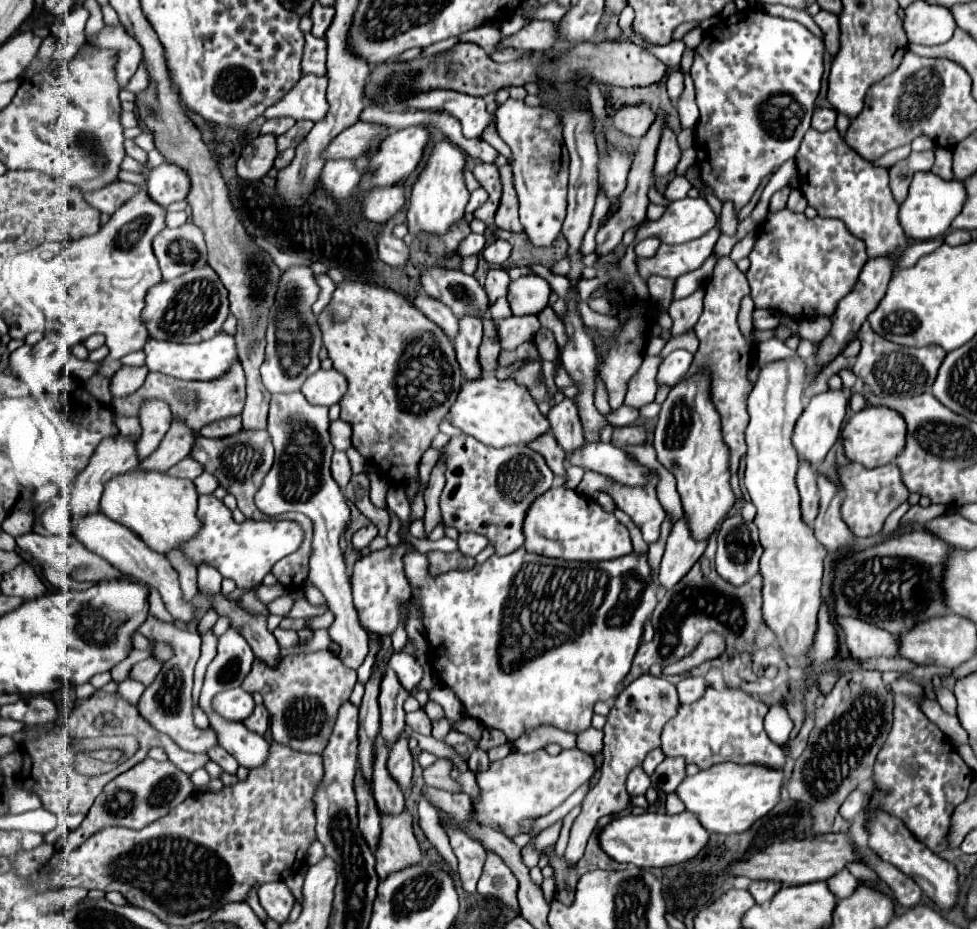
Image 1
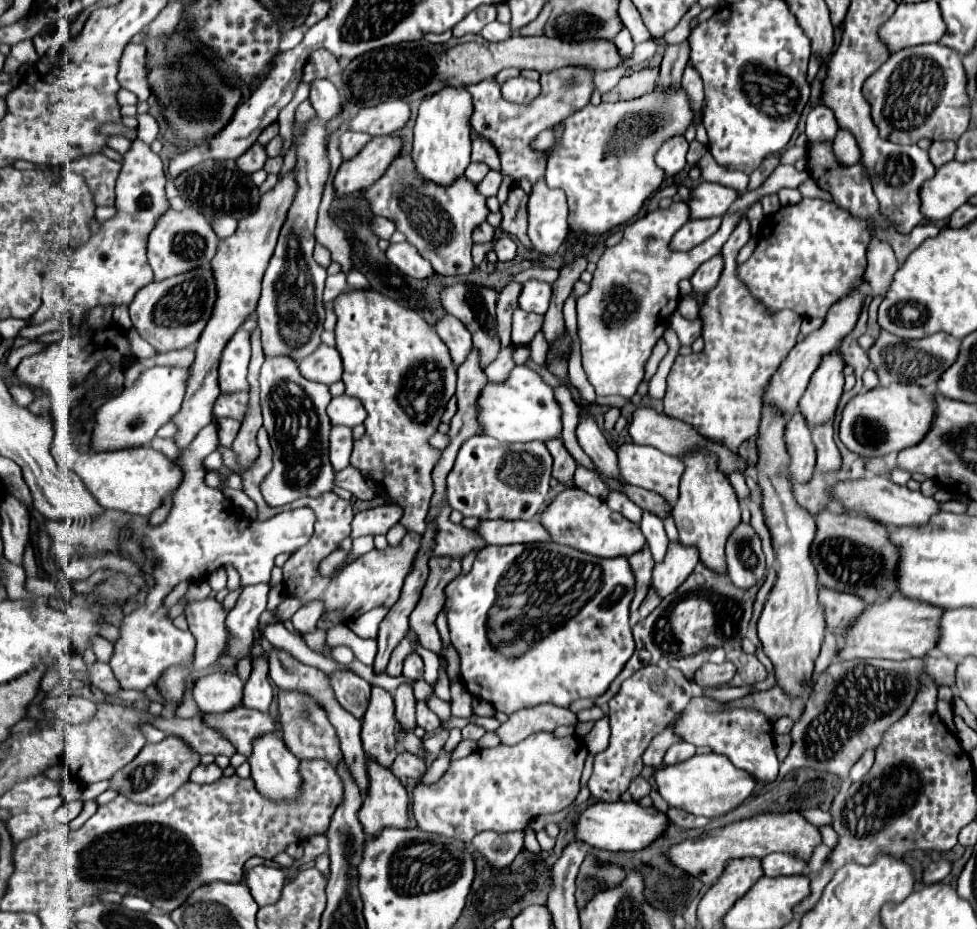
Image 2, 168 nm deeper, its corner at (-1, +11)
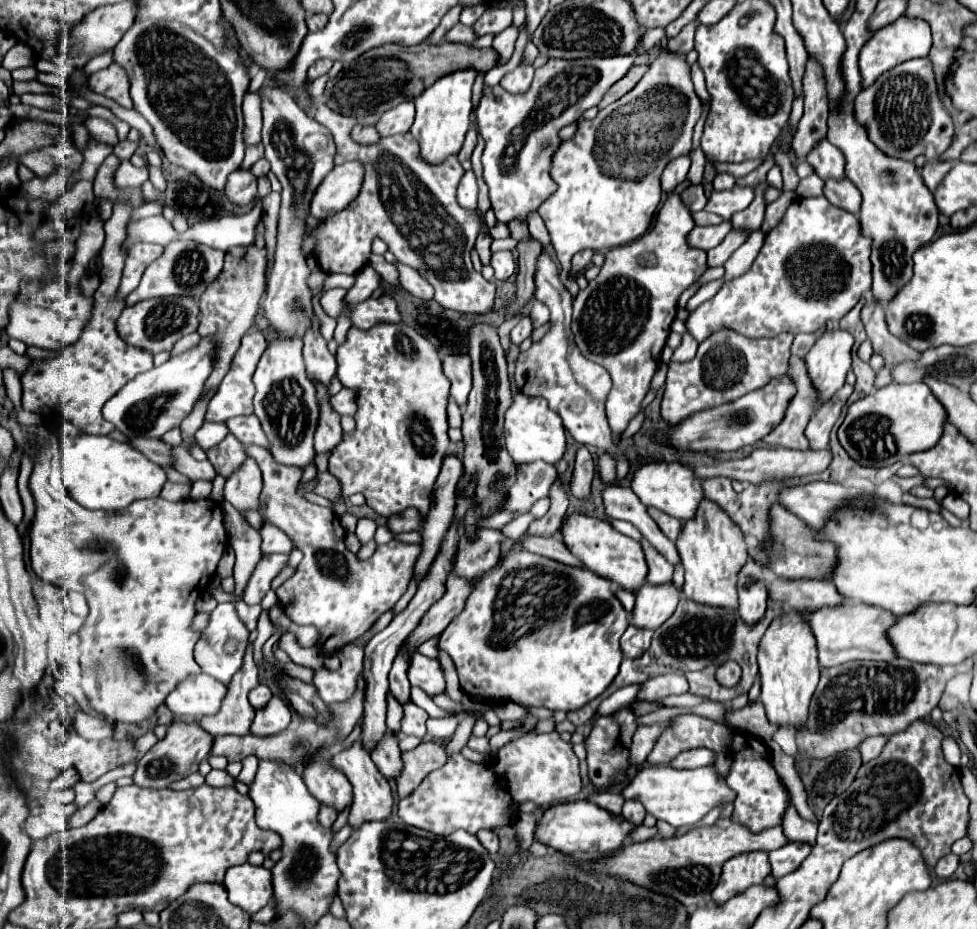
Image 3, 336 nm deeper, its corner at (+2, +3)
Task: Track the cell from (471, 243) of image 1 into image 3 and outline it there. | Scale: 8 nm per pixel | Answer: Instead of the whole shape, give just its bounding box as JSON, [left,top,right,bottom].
[476,231,492,265]

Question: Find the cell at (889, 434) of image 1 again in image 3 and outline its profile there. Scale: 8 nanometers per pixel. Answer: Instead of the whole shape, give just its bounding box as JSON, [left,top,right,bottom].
[838,383,944,467]

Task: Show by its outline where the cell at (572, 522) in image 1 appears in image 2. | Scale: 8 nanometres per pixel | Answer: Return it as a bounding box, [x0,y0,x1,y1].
[539,489,645,557]

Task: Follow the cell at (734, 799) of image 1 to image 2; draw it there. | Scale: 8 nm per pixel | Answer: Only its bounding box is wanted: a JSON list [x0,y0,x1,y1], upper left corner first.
[655,753,757,817]

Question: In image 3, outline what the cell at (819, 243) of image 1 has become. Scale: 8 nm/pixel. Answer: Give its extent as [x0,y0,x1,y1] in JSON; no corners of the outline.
[686,197,872,343]

